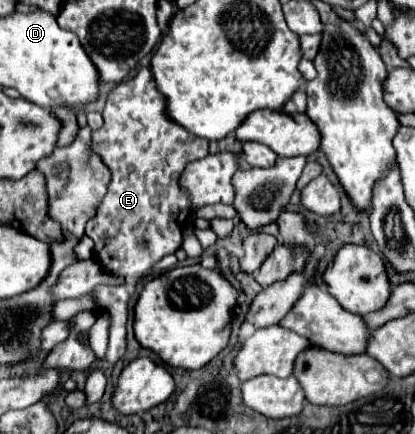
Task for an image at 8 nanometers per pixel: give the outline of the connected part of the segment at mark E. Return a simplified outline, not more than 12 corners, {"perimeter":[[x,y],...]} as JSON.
{"perimeter":[[149,71],[107,97],[91,149],[111,171],[87,221],[127,349],[129,297],[181,247],[183,167],[209,141],[171,123]]}

